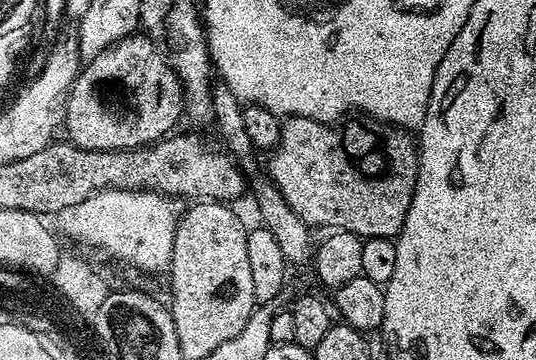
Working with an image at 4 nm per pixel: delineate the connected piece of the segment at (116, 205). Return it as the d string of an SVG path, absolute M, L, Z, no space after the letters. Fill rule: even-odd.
M104 188L91 198L59 213L61 228L77 244L90 244L141 272L164 273L169 266L179 219L178 201L161 192Z

